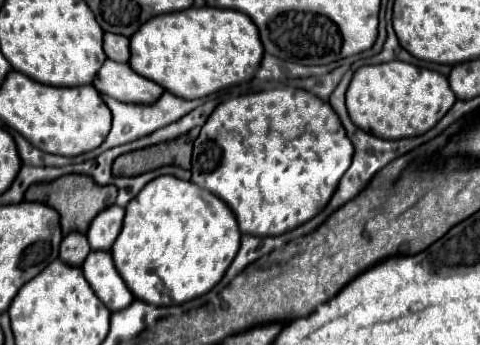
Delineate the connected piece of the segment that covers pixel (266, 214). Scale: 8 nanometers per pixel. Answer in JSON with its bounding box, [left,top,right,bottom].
[192,86,352,236]

